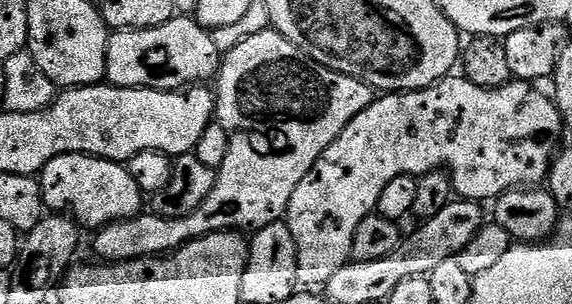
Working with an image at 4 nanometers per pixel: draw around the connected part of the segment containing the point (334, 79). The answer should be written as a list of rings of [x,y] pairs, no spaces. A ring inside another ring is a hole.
[[[273,30],[265,32],[257,32],[248,38],[241,40],[236,47],[229,49],[225,53],[224,59],[221,61],[220,67],[216,73],[216,122],[220,126],[224,126],[224,130],[228,130],[228,158],[224,158],[224,162],[216,169],[218,177],[212,186],[212,194],[208,194],[208,198],[204,198],[204,202],[200,202],[200,206],[196,206],[196,210],[192,210],[192,214],[188,214],[184,218],[172,218],[165,220],[153,214],[139,214],[128,218],[127,220],[117,220],[111,224],[106,224],[103,228],[97,229],[93,233],[94,236],[94,252],[99,261],[109,262],[111,264],[122,264],[125,260],[140,260],[143,258],[162,258],[167,254],[173,253],[175,250],[183,248],[185,244],[190,244],[194,240],[198,240],[201,236],[207,236],[213,232],[232,232],[235,230],[257,230],[268,226],[272,222],[283,219],[288,210],[288,202],[292,202],[292,194],[296,194],[296,186],[300,186],[300,182],[304,182],[304,174],[308,174],[308,170],[312,170],[312,166],[320,158],[320,154],[324,154],[324,150],[328,150],[328,146],[332,146],[332,142],[336,142],[336,138],[344,130],[344,126],[348,126],[348,122],[352,122],[352,118],[356,118],[356,114],[360,114],[366,107],[376,98],[375,89],[368,87],[364,82],[360,82],[351,76],[345,76],[339,72],[328,70],[324,66],[320,66],[312,58],[305,56],[296,46],[292,46],[292,42],[288,42],[288,38],[284,38],[280,33]]]

